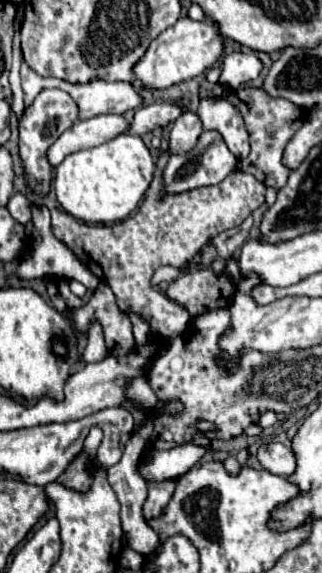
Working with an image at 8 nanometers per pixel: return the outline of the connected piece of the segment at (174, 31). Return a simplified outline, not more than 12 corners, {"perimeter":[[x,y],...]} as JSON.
{"perimeter":[[180,17],[134,67],[136,89],[202,75],[222,57],[214,21]]}

